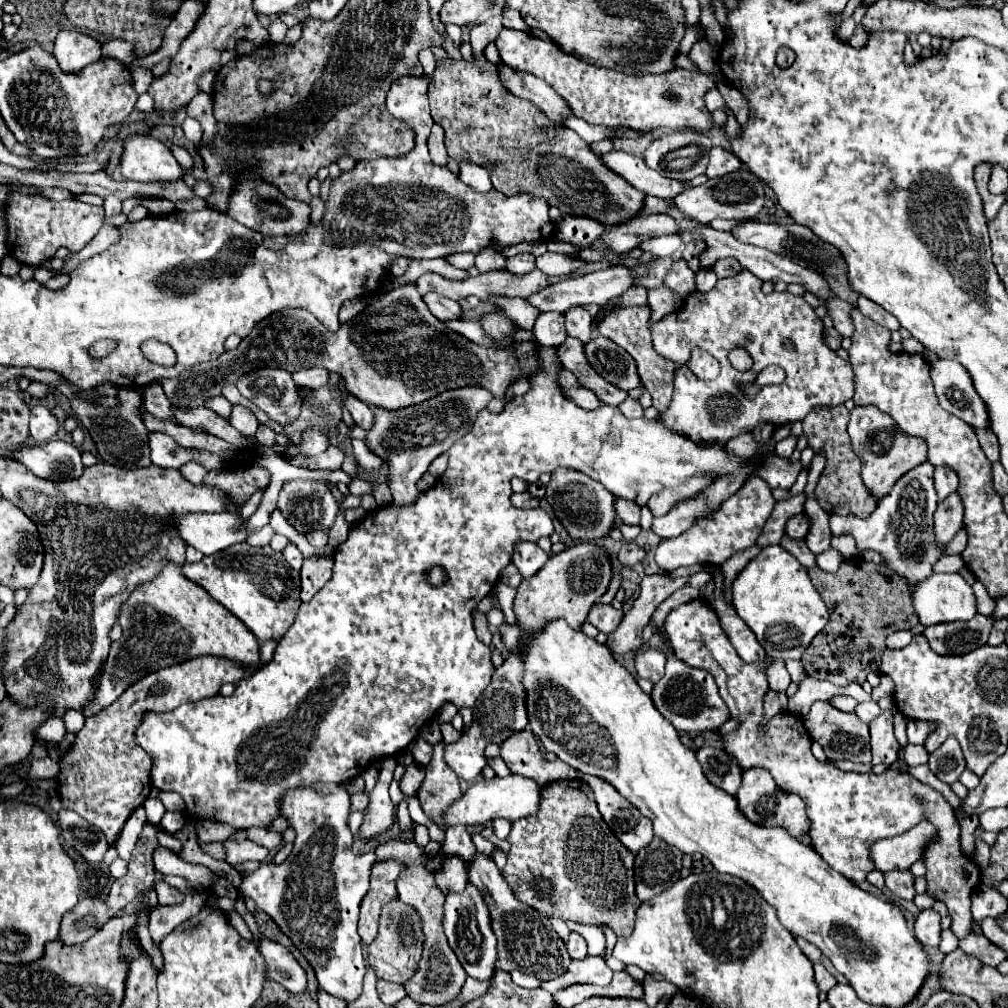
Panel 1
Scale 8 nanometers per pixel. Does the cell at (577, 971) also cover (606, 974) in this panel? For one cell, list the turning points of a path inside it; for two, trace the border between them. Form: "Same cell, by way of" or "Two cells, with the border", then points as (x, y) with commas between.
Same cell, by way of (593, 978)

